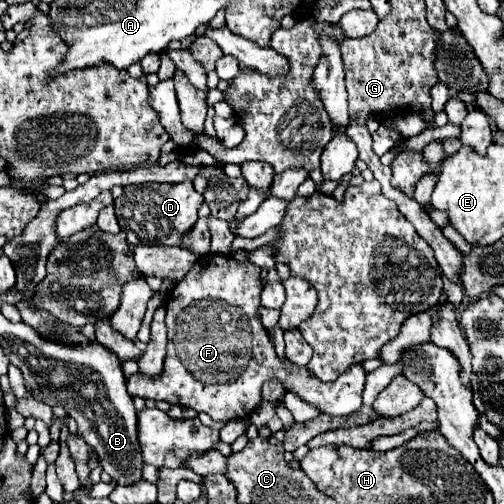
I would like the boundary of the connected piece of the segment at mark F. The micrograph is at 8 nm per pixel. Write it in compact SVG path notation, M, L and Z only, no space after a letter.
M202 255L198 257L196 265L190 273L176 283L166 299L166 325L168 325L168 353L164 359L164 369L158 375L144 375L134 373L128 377L128 393L132 397L154 399L154 401L168 401L184 407L192 407L196 411L208 413L214 421L230 421L230 419L244 419L248 417L262 401L262 385L268 379L276 379L284 385L286 391L292 391L308 405L316 407L320 413L326 415L350 415L362 407L362 391L366 371L362 365L348 367L336 381L324 383L308 373L308 367L298 367L296 363L288 361L286 357L280 359L270 343L268 331L260 323L258 307L260 307L260 267L254 265L240 265L232 261L230 255Z

